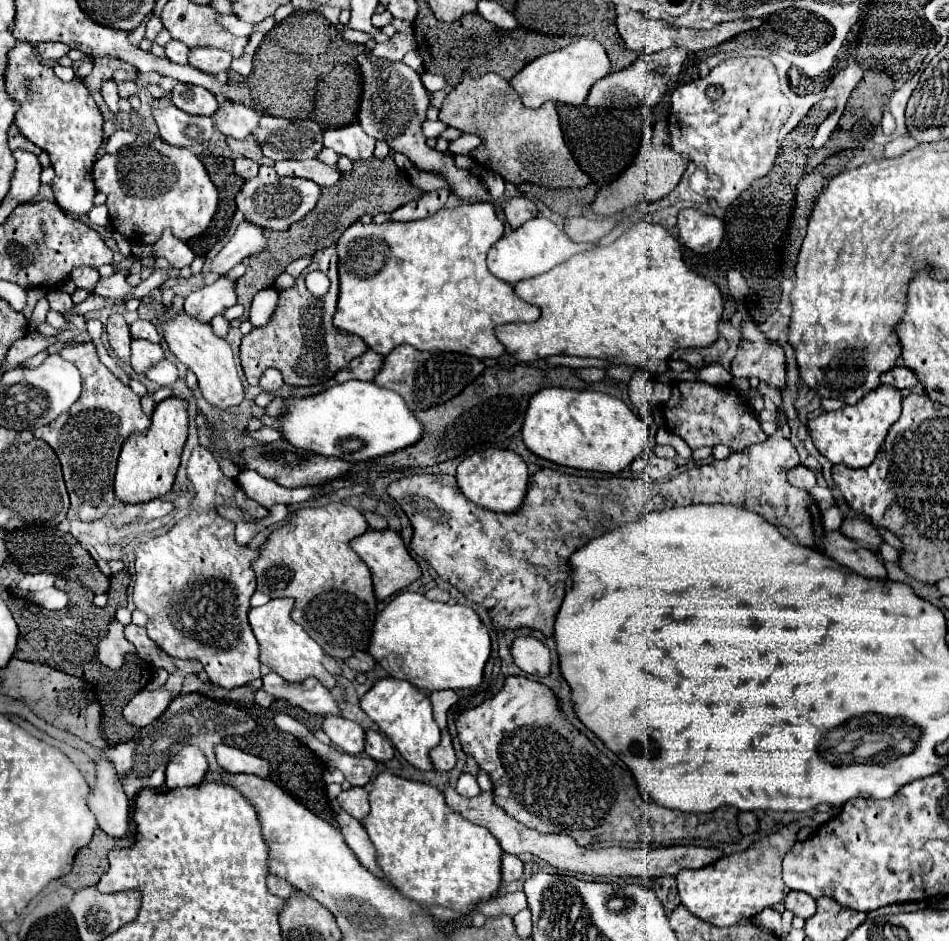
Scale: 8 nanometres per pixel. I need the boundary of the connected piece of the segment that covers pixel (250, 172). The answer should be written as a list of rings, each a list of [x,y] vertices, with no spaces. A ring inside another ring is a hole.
[[[239,156],[239,158],[235,160],[235,172],[237,172],[241,178],[245,178],[245,180],[253,178],[253,176],[257,174],[257,170],[259,170],[259,164],[257,164],[255,160],[249,160],[249,158],[243,158],[243,156]]]

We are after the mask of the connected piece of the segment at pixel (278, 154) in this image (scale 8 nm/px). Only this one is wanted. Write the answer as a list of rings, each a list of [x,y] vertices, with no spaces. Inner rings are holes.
[[[263,114],[253,136],[271,160],[309,160],[323,150],[323,130],[313,120],[287,120]]]

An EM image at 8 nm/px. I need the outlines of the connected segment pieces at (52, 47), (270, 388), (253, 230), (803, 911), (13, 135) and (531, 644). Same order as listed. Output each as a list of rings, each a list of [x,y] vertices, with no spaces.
[[[43,42],[43,44],[37,44],[35,48],[43,58],[49,58],[49,60],[59,60],[71,50],[67,44],[61,44],[61,42]]]
[[[269,368],[269,370],[263,372],[263,376],[261,376],[261,380],[259,380],[259,386],[261,386],[265,392],[275,392],[275,390],[279,390],[279,388],[283,386],[283,376],[279,374],[279,370]]]
[[[243,222],[235,236],[223,246],[223,250],[213,260],[213,272],[225,276],[233,266],[243,262],[249,256],[257,256],[267,248],[267,238],[263,236],[263,230],[253,226],[251,222]]]
[[[791,890],[785,898],[785,908],[789,912],[793,912],[795,916],[801,916],[801,918],[811,918],[815,914],[815,900],[811,896],[807,896],[805,892],[795,892]]]
[[[11,126],[9,130],[9,148],[11,150],[25,150],[25,152],[33,152],[35,156],[39,156],[43,150],[39,146],[35,146],[33,142],[29,142],[27,138],[23,138],[15,126]]]
[[[519,636],[511,646],[515,664],[533,676],[547,676],[551,672],[553,660],[549,648],[535,636]]]

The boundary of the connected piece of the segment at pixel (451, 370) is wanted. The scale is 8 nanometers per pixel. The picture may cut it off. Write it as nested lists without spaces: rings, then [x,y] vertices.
[[[405,344],[405,346],[397,346],[385,358],[379,376],[375,376],[375,384],[399,392],[405,398],[407,406],[413,412],[419,412],[451,400],[467,384],[471,384],[481,372],[483,372],[483,362],[473,356],[457,352],[421,352]]]

